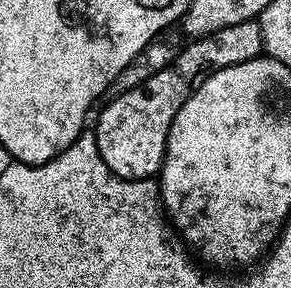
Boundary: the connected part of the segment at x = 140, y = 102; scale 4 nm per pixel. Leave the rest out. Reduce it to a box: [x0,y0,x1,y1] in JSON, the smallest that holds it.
[92,20,264,178]

